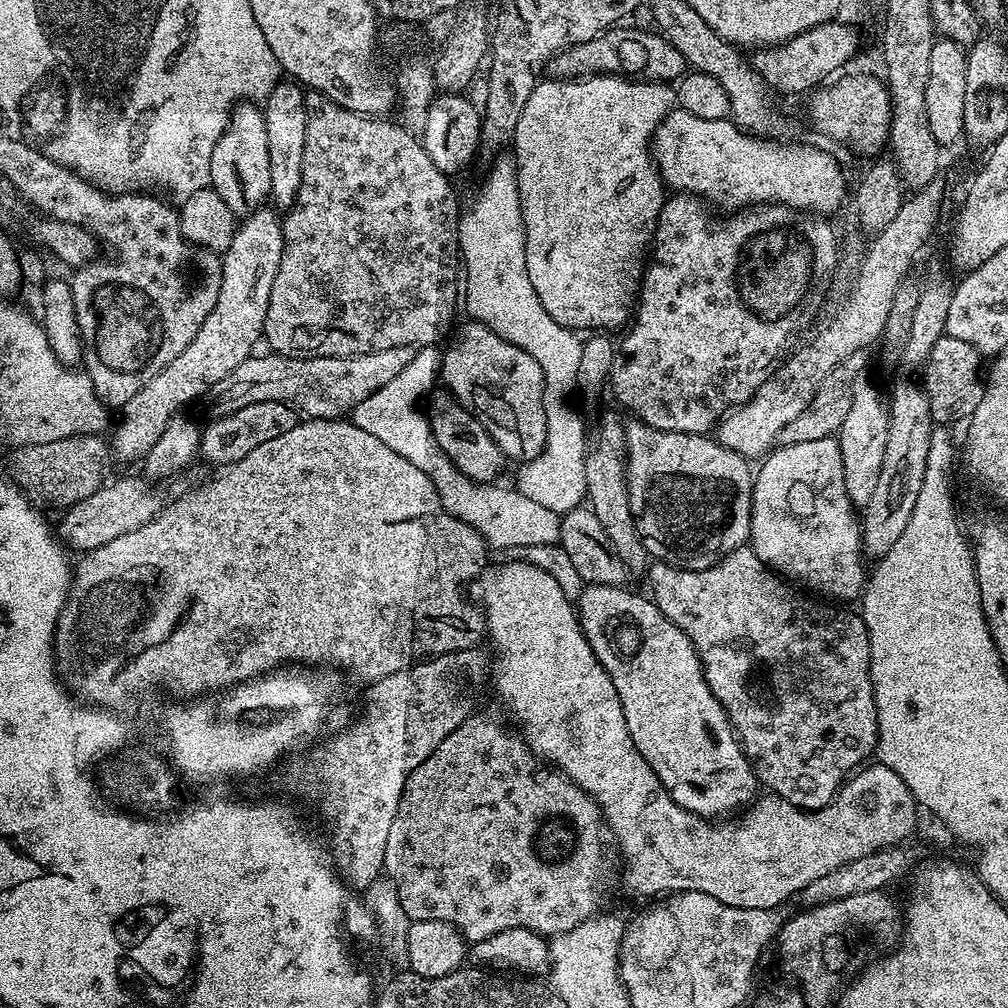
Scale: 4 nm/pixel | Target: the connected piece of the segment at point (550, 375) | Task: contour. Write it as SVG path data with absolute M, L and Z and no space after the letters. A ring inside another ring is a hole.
M500 154L491 161L492 169L488 172L488 177L484 180L484 185L476 192L476 201L473 202L472 208L465 207L460 218L460 251L462 253L463 271L468 271L468 275L463 277L466 284L466 298L462 302L463 307L468 307L468 312L473 321L478 324L485 324L490 330L494 330L494 334L498 334L506 342L510 342L514 346L518 346L522 350L526 350L526 354L530 354L530 358L534 358L534 362L538 362L538 366L542 366L542 374L544 375L544 409L546 410L546 438L544 439L544 453L538 459L525 463L524 468L520 472L520 477L514 482L514 488L530 498L531 501L538 502L541 506L546 506L547 510L563 514L570 512L575 508L581 507L585 503L588 494L588 483L586 482L586 458L590 447L589 441L584 441L584 420L578 413L572 409L572 404L568 401L568 395L577 391L576 379L578 378L578 364L581 361L583 352L583 343L581 337L573 329L562 326L558 322L554 322L554 318L550 318L550 314L546 314L542 302L538 302L538 294L534 294L534 286L530 286L530 278L526 274L526 250L524 249L524 219L522 218L522 210L520 209L520 191L518 190L518 182L516 181L516 166L511 155L504 156Z

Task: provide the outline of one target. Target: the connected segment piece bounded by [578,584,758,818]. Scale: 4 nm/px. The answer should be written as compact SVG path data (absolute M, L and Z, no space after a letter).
M587 585L578 601L578 615L580 629L584 631L586 642L590 642L590 650L594 650L606 674L610 674L614 690L618 690L622 714L626 714L626 730L630 730L638 754L642 754L654 774L658 774L670 798L695 816L728 818L747 809L758 796L756 772L736 739L736 731L728 721L726 710L718 698L712 696L700 656L690 638L686 638L686 634L682 634L682 630L658 610L655 600L626 589L624 586Z

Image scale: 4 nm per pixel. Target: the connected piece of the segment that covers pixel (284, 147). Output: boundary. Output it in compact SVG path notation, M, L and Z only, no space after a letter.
M281 82L262 104L266 122L266 142L270 146L270 190L272 191L270 200L277 209L281 208L280 210L291 208L301 182L302 146L306 140L304 93L305 89L299 83Z

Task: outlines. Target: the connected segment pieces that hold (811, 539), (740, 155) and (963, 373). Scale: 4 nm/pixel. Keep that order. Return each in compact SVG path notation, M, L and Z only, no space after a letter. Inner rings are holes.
M827 436L818 442L780 446L761 464L752 481L750 547L773 572L805 584L809 593L817 592L812 594L825 601L859 601L866 587L862 524L852 517L854 506L846 494L839 439Z
M673 110L669 112L667 116L665 116L663 122L659 124L656 127L656 131L652 133L650 147L652 150L652 158L653 160L656 161L657 168L660 169L660 179L664 181L665 185L667 185L669 189L683 190L685 193L691 194L693 196L699 196L703 198L705 201L711 202L713 205L715 205L714 203L716 203L716 204L721 204L721 206L724 208L732 208L728 210L744 210L744 209L747 209L749 206L755 206L757 204L782 204L790 208L799 209L801 212L804 212L804 213L828 214L826 212L838 211L840 208L840 203L842 203L844 200L844 172L842 169L840 169L839 162L836 161L835 158L832 157L830 153L823 152L823 150L820 148L811 148L811 146L808 144L780 144L780 143L784 143L784 142L777 142L775 139L772 139L772 138L757 138L751 134L745 134L742 131L742 129L740 129L740 127L736 125L735 122L733 122L731 119L728 119L728 118L725 120L718 120L718 121L706 121L704 118L695 117L694 114L686 113L681 110Z
M946 334L938 338L938 342L934 342L934 350L930 350L928 360L924 363L922 387L928 395L930 414L937 425L952 424L955 420L967 421L974 414L974 410L978 410L978 402L982 402L982 394L986 387L982 372L980 376L980 360L982 361L982 353L977 348L953 336Z

